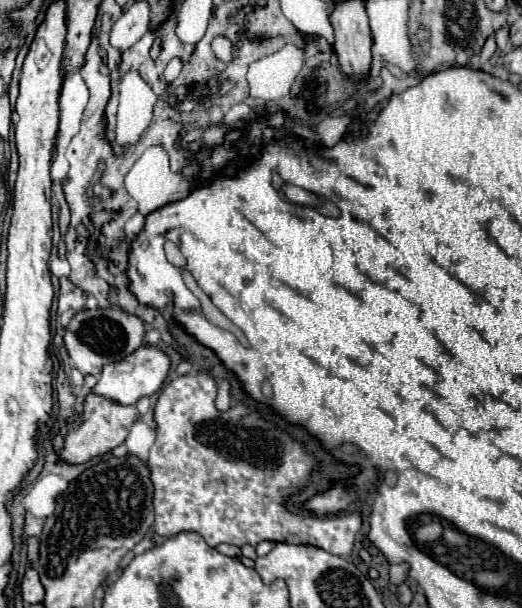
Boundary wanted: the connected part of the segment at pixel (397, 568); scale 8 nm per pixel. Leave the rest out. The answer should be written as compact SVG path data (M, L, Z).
M391 565L391 571L389 571L389 575L391 575L391 583L393 585L401 585L403 581L405 581L405 577L407 577L407 565Z

